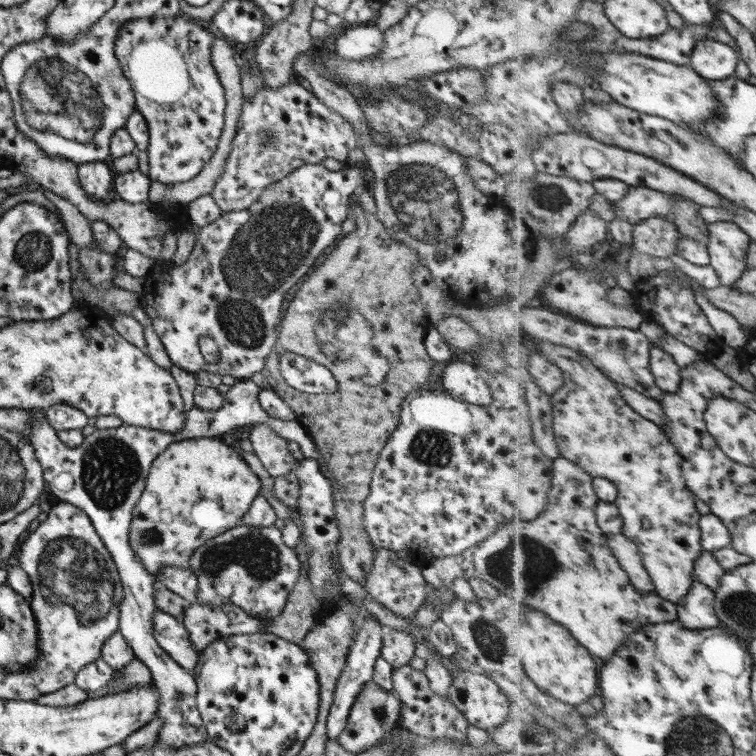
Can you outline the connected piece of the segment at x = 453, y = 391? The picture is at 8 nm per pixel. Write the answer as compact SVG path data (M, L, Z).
M465 362L447 364L443 368L441 380L445 390L454 399L479 406L487 406L491 402L483 373L471 364L465 364Z

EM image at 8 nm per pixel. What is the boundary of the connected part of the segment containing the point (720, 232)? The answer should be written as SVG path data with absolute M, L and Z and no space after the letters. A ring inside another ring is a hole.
M716 221L708 225L710 230L710 265L715 268L721 285L739 280L748 269L748 250L741 246L742 228L733 221Z

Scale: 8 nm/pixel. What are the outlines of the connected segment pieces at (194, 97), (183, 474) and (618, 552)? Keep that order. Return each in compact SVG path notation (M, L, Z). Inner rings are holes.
M181 14L173 17L157 17L157 19L134 19L125 25L121 25L119 33L117 33L116 41L114 42L115 58L118 60L123 76L129 81L129 88L134 98L135 109L145 119L148 128L148 145L146 146L147 154L147 178L155 180L161 184L179 183L186 180L191 180L200 170L201 167L209 160L209 157L214 153L219 135L224 125L224 91L221 83L217 78L217 73L213 68L210 59L210 44L213 38L211 33L207 32L203 27L196 26L186 20Z
M206 437L201 439L181 440L180 442L169 444L168 447L165 448L165 452L161 452L161 455L158 455L157 459L152 461L144 481L144 490L140 494L139 500L137 500L131 512L128 543L131 550L138 556L139 562L143 564L145 572L147 572L155 582L157 582L157 574L161 572L161 568L183 567L187 569L189 566L188 558L197 547L200 547L206 540L212 539L218 534L222 534L222 532L225 532L228 528L233 528L241 524L240 518L247 512L252 501L257 497L257 492L260 489L258 477L251 472L244 460L238 456L235 451L229 448L228 445L225 446L225 444L227 444L226 441L223 442L219 439L214 440L214 438Z
M622 532L616 535L610 534L607 537L613 554L620 562L621 568L628 573L636 589L642 593L655 592L653 578L645 569L639 547Z

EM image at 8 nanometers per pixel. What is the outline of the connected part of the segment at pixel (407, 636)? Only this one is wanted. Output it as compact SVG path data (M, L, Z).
M414 627L411 632L390 629L380 641L380 657L393 669L407 665L414 656L414 640L423 638Z

